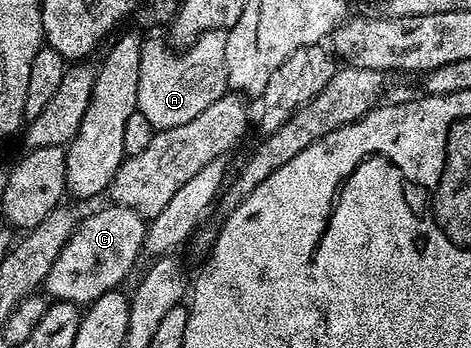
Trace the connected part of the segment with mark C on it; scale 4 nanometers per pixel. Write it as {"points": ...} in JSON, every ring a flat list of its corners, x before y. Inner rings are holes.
{"points":[[110,203,107,209,99,213,83,216,74,226,74,233,64,243,60,255,56,255,50,273,44,282,44,289,51,293,54,301,70,301,79,307,89,307,100,295,117,290,118,285,134,269,138,261,138,253,143,252,142,244,146,238,147,222,139,213,117,203]]}

